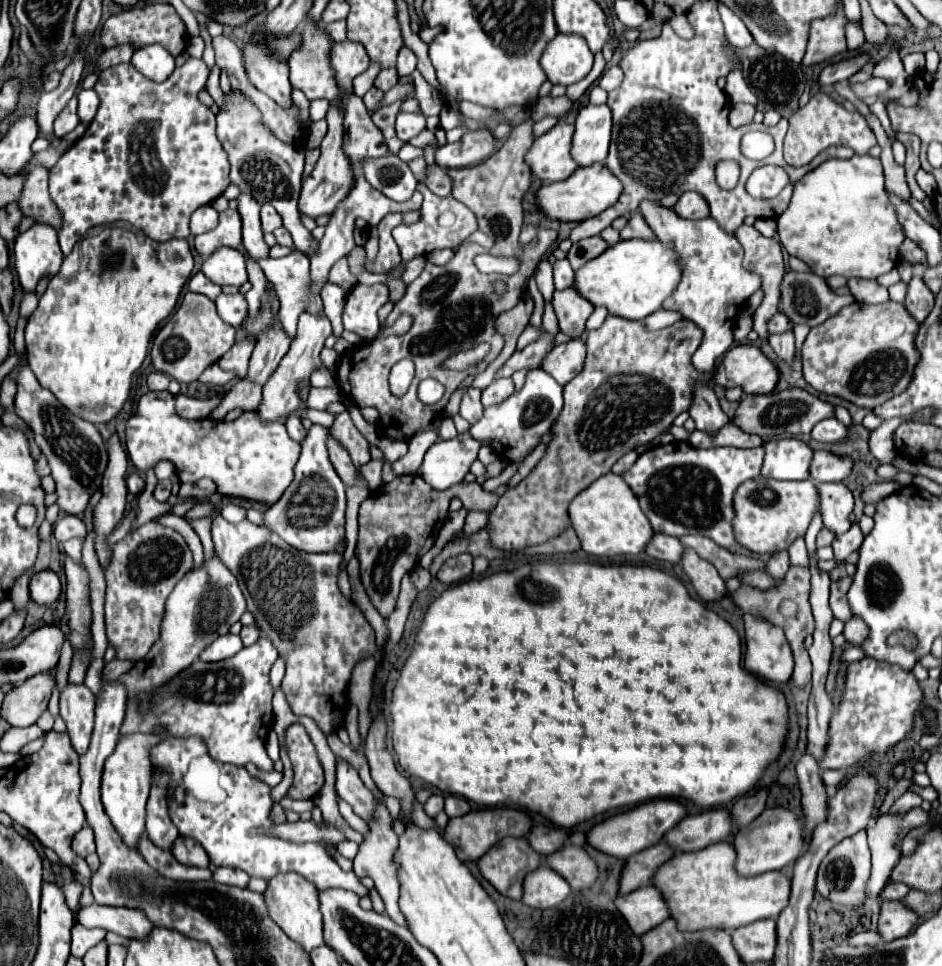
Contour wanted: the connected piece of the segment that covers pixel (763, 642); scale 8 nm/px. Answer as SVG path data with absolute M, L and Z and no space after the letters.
M744 615L746 655L744 667L766 681L788 681L792 677L792 649L786 645L784 631L762 617Z

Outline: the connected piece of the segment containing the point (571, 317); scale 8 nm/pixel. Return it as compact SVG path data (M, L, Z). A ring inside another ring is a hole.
M574 287L564 291L554 291L552 305L558 317L560 333L568 337L580 337L586 329L586 321L594 311L594 307L588 301L584 301L584 297L580 297Z

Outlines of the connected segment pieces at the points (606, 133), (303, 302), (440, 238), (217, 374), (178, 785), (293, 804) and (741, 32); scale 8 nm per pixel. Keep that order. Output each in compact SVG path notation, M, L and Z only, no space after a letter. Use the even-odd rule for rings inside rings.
M586 105L580 109L572 137L572 159L578 167L604 163L610 145L612 113L608 105Z
M292 251L290 255L286 255L286 257L282 257L282 259L272 259L272 257L268 257L268 259L260 261L260 267L262 267L266 279L268 279L270 283L274 283L274 289L276 289L278 299L280 299L280 321L282 321L282 325L284 325L284 329L286 329L286 333L288 333L290 337L296 335L298 317L300 317L300 313L302 313L304 309L308 309L308 311L314 315L324 314L321 297L312 297L310 293L306 293L306 287L310 285L310 275L308 275L308 271L310 271L310 261L308 261L308 257L304 257L304 255L298 253L298 251Z
M424 189L424 203L422 203L420 213L422 213L422 217L420 217L418 223L414 223L414 225L398 225L392 231L392 235L394 235L394 239L396 239L398 247L400 247L402 263L408 263L412 257L426 255L426 253L430 253L434 249L444 249L444 247L456 249L458 245L462 245L478 229L476 215L466 205L456 201L452 195L438 197L430 189Z
M210 365L210 367L198 377L198 381L200 381L202 385L214 385L214 387L218 387L218 385L226 385L226 383L232 381L234 377L236 377L234 373L222 371L218 365Z
M166 737L160 741L152 751L154 773L166 769L170 773L170 817L172 823L178 827L180 835L192 837L202 843L210 861L214 865L230 865L244 869L250 877L274 877L276 873L298 871L318 889L328 887L342 887L354 891L358 897L368 897L370 891L360 883L354 871L346 873L340 865L328 857L322 845L304 843L294 845L276 837L268 835L250 835L252 827L270 829L274 823L268 817L272 799L270 787L266 783L256 781L248 775L244 767L226 765L208 757L204 741L198 737L180 739L180 737Z
M282 799L282 805L284 809L290 809L290 811L296 811L296 813L304 813L304 811L312 811L312 805L310 801L290 801L290 799Z
M718 3L720 9L720 17L724 23L724 35L728 37L728 41L732 43L732 47L748 47L752 45L752 35L746 29L746 25L740 21L740 17L736 13L732 13L732 9L728 9L724 3Z

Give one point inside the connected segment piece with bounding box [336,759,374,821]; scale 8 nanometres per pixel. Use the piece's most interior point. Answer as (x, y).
(349, 786)

